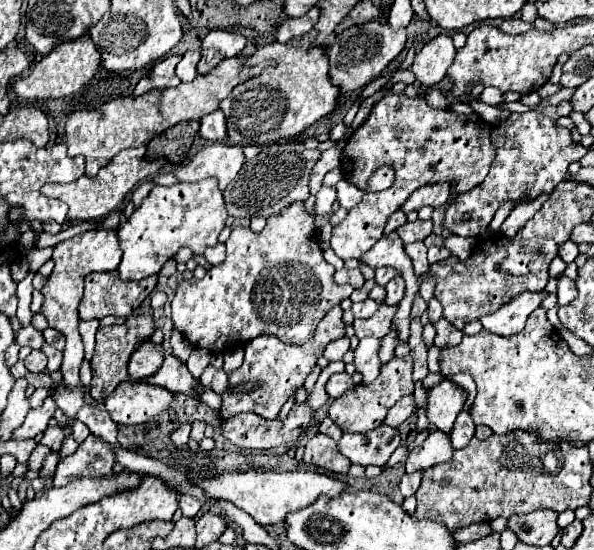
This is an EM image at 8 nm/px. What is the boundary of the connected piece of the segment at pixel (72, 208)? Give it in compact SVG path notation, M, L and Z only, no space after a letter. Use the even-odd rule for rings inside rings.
M138 147L138 149L122 149L106 167L100 169L100 173L96 177L80 177L74 183L52 183L52 185L44 185L42 193L46 197L56 197L62 199L68 205L68 219L72 221L100 221L106 215L110 215L112 211L120 209L126 195L140 185L142 181L154 177L162 167L166 165L166 159L156 159L156 161L148 161L146 159L146 147Z

